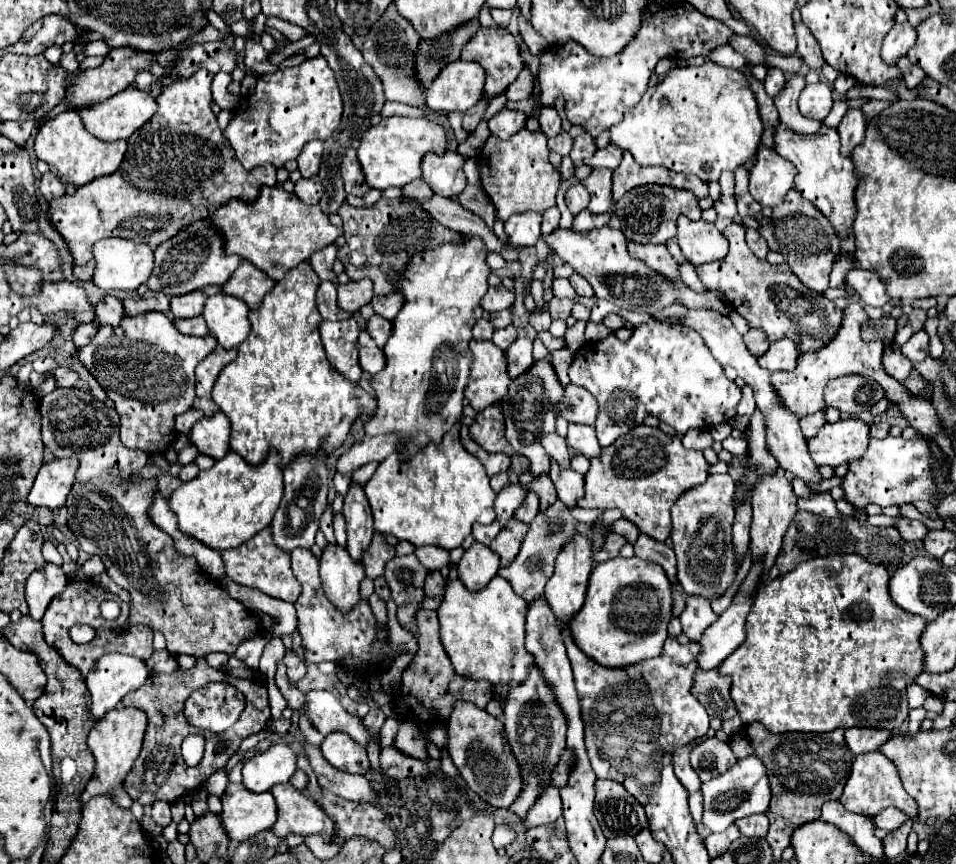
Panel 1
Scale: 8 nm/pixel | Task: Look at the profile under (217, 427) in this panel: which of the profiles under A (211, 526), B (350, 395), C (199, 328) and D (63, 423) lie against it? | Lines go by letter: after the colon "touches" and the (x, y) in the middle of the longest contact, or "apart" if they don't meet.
A: touches (222, 456)
B: touches (229, 426)
C: apart
D: apart

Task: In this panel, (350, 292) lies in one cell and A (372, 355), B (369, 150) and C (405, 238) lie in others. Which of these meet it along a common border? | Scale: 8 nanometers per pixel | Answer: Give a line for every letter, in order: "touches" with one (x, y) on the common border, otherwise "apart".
A: apart
B: apart
C: touches (367, 278)

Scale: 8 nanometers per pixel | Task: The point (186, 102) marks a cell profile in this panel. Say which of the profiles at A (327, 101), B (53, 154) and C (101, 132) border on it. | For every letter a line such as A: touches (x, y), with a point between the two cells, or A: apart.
A: touches (239, 161)
B: touches (109, 174)
C: touches (147, 121)

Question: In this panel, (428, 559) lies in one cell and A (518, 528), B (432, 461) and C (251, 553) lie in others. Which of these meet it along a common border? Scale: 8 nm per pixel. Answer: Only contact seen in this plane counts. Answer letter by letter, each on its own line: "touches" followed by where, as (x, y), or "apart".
A: apart
B: touches (435, 546)
C: apart

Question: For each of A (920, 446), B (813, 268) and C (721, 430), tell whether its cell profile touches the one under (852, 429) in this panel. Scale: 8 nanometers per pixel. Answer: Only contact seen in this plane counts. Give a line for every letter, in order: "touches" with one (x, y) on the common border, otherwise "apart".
A: touches (863, 453)
B: apart
C: apart

